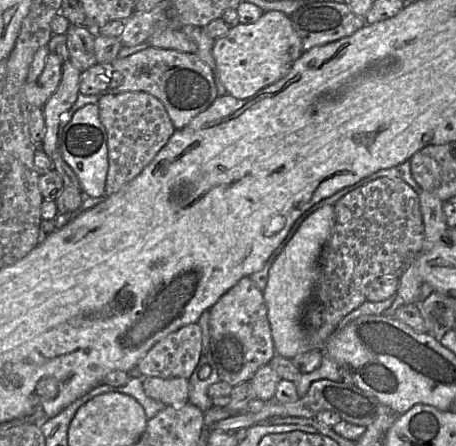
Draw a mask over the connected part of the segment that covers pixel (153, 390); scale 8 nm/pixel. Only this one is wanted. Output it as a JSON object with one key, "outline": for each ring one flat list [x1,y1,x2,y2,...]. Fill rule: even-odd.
{"outline":[[145,377,142,380,145,394,166,406,180,408,188,403,189,380,182,377]]}

